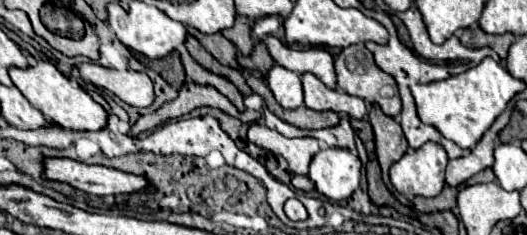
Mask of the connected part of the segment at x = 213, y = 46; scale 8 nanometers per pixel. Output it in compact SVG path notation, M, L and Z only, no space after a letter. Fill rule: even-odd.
M189 28L189 34L195 36L199 40L199 44L213 56L217 58L223 66L231 66L231 68L239 68L237 64L237 50L235 46L223 38L223 34L203 34L195 28Z

